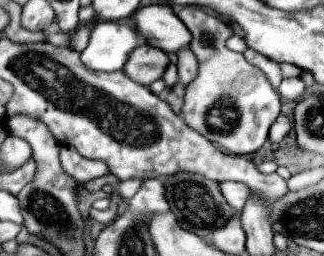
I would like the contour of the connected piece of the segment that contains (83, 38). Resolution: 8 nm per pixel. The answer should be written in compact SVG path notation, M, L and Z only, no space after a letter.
M89 25L79 26L70 40L69 47L77 52L82 52L88 45L92 27Z

